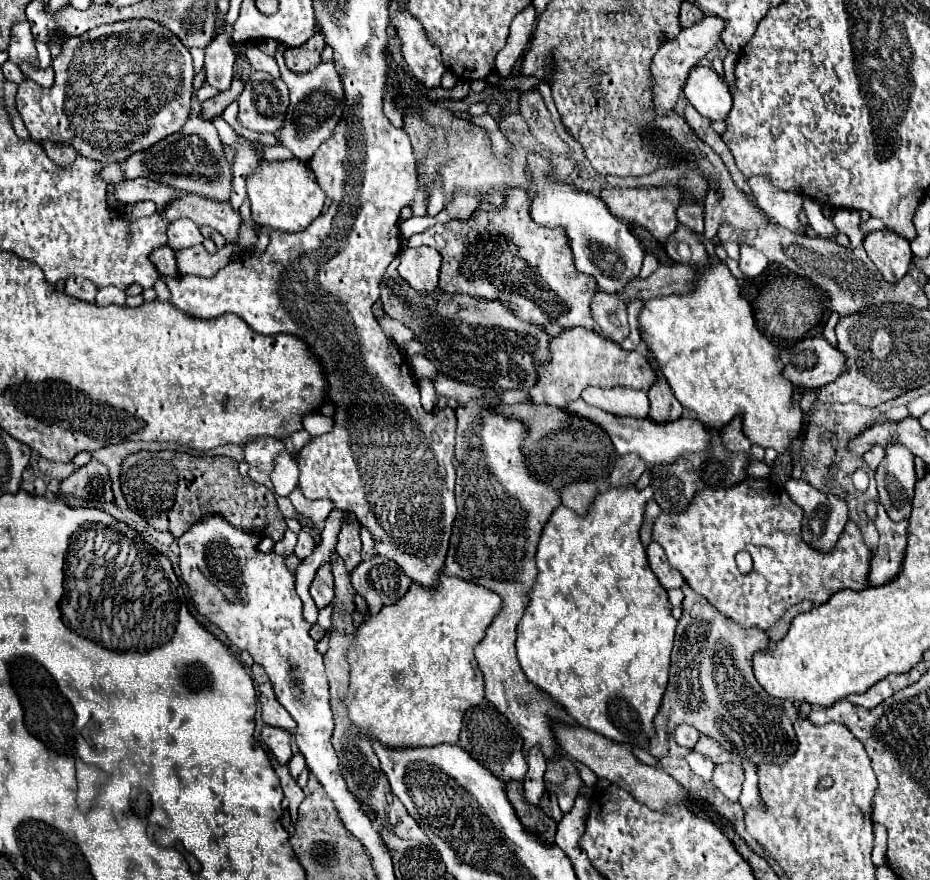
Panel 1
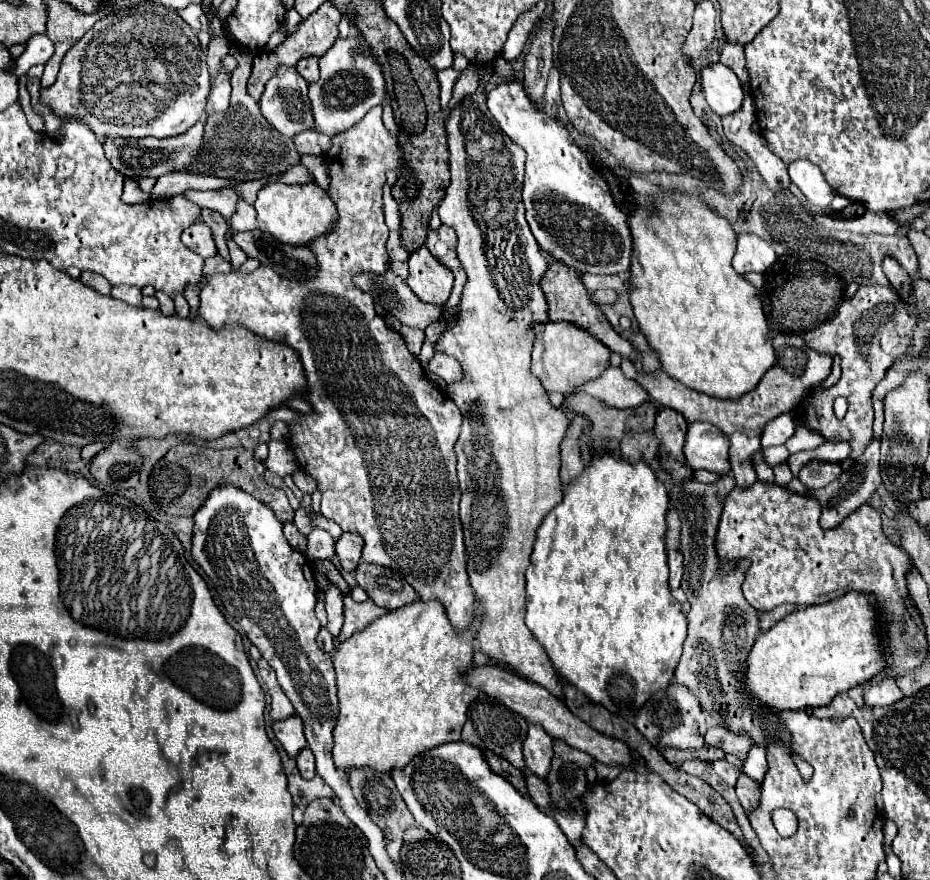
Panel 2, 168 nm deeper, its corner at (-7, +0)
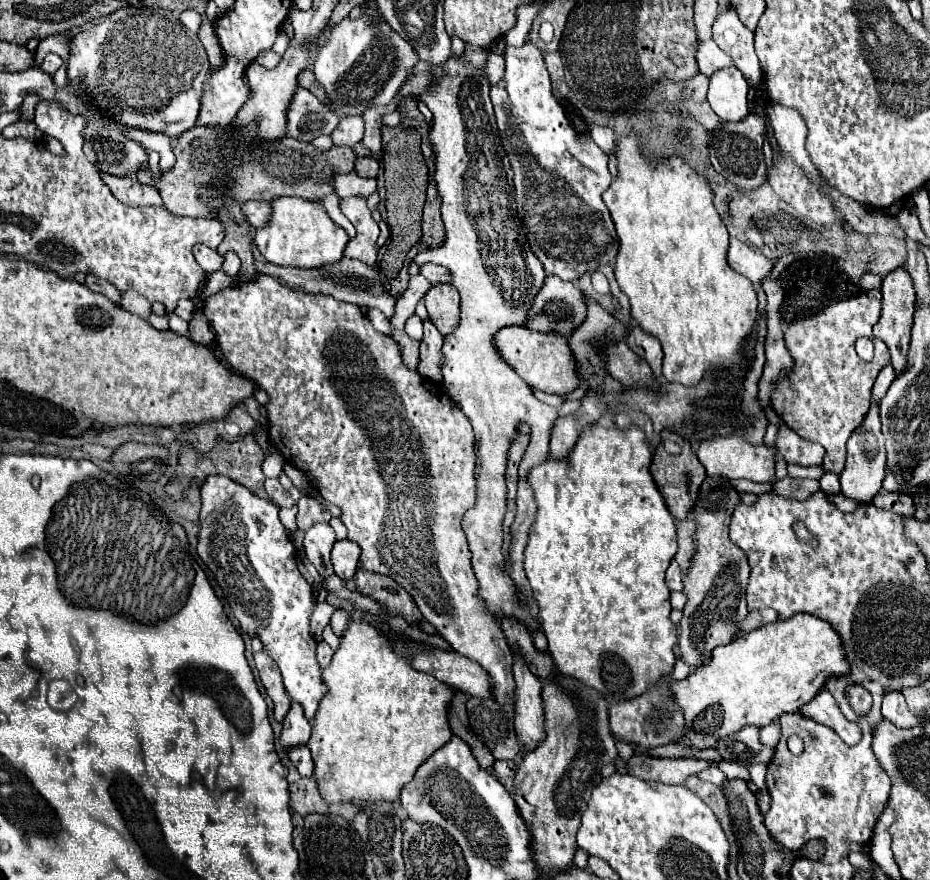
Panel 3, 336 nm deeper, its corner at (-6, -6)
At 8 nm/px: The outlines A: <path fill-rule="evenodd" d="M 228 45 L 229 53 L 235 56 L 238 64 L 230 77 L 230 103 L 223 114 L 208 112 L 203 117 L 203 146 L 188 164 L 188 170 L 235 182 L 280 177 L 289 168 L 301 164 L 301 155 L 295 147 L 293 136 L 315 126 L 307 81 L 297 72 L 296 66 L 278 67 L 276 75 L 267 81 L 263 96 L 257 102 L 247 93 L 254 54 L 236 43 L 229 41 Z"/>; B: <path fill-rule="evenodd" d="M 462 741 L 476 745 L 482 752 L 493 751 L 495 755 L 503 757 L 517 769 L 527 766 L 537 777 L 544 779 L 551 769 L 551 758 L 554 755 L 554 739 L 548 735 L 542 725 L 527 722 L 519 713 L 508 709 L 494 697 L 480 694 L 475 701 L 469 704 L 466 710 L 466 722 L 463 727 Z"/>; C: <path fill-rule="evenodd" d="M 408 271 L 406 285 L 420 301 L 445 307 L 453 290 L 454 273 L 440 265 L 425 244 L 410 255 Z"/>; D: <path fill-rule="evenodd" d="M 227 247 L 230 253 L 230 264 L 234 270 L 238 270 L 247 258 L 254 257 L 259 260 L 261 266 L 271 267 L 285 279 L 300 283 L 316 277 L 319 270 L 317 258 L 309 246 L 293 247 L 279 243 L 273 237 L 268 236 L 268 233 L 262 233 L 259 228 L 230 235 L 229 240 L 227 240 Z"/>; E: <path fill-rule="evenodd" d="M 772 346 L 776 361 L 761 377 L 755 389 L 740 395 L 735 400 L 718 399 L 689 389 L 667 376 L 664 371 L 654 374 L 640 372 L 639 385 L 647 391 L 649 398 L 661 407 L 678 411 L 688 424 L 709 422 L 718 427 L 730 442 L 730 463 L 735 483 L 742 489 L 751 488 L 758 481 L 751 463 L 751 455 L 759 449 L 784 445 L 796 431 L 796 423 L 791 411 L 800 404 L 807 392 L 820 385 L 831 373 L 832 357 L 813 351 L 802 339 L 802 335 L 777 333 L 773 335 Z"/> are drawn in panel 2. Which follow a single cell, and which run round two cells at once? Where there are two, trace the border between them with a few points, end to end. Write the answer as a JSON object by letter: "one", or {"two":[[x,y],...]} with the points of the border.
{"A":{"two":[[258,102],[260,113],[266,120],[276,130],[292,138]]},"B":{"two":[[528,722],[526,735],[522,743],[525,766]]},"C":"one","D":{"two":[[230,237],[239,247],[247,257]]},"E":{"two":[[790,412],[778,414],[762,429],[760,434],[760,446],[762,448]]}}

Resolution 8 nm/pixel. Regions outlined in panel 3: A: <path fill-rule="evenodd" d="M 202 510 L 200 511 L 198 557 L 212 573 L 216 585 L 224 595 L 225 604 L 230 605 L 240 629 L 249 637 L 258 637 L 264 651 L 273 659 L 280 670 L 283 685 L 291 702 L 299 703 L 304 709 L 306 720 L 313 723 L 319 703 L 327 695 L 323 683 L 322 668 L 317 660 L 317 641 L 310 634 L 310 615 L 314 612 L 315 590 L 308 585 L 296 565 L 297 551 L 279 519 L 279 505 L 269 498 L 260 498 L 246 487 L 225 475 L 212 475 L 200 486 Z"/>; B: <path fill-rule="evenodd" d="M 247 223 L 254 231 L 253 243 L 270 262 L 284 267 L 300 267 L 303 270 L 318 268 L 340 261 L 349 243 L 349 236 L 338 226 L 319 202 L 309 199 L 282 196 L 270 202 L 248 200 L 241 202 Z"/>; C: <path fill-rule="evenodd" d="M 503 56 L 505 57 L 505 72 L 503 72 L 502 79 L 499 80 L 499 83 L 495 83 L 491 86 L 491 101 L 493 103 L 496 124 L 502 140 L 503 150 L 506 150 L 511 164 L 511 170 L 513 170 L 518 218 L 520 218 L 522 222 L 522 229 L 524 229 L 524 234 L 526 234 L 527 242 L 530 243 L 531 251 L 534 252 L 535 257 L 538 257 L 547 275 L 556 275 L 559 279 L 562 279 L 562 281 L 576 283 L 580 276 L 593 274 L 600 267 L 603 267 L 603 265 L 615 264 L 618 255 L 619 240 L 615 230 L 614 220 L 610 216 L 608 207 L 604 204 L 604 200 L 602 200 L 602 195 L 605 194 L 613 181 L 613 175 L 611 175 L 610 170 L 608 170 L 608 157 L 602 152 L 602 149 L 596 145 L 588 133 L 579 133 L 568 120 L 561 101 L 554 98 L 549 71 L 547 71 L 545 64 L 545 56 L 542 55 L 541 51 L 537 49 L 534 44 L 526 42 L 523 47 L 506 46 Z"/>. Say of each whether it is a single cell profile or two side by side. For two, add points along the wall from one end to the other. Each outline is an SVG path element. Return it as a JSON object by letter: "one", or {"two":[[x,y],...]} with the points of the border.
{"A":"one","B":{"two":[[269,202],[270,211],[267,222],[254,231]]},"C":"one"}

